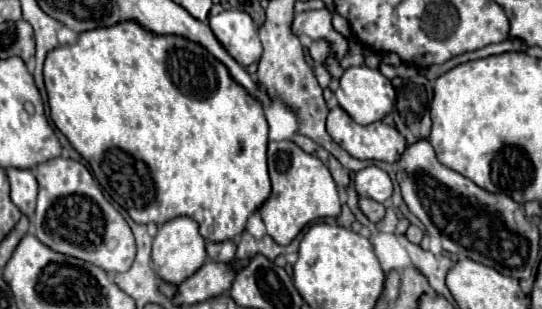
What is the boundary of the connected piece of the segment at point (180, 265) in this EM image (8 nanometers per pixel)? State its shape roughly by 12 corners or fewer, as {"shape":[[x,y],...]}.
{"shape":[[168,220],[154,238],[152,262],[170,284],[206,262],[196,220]]}

